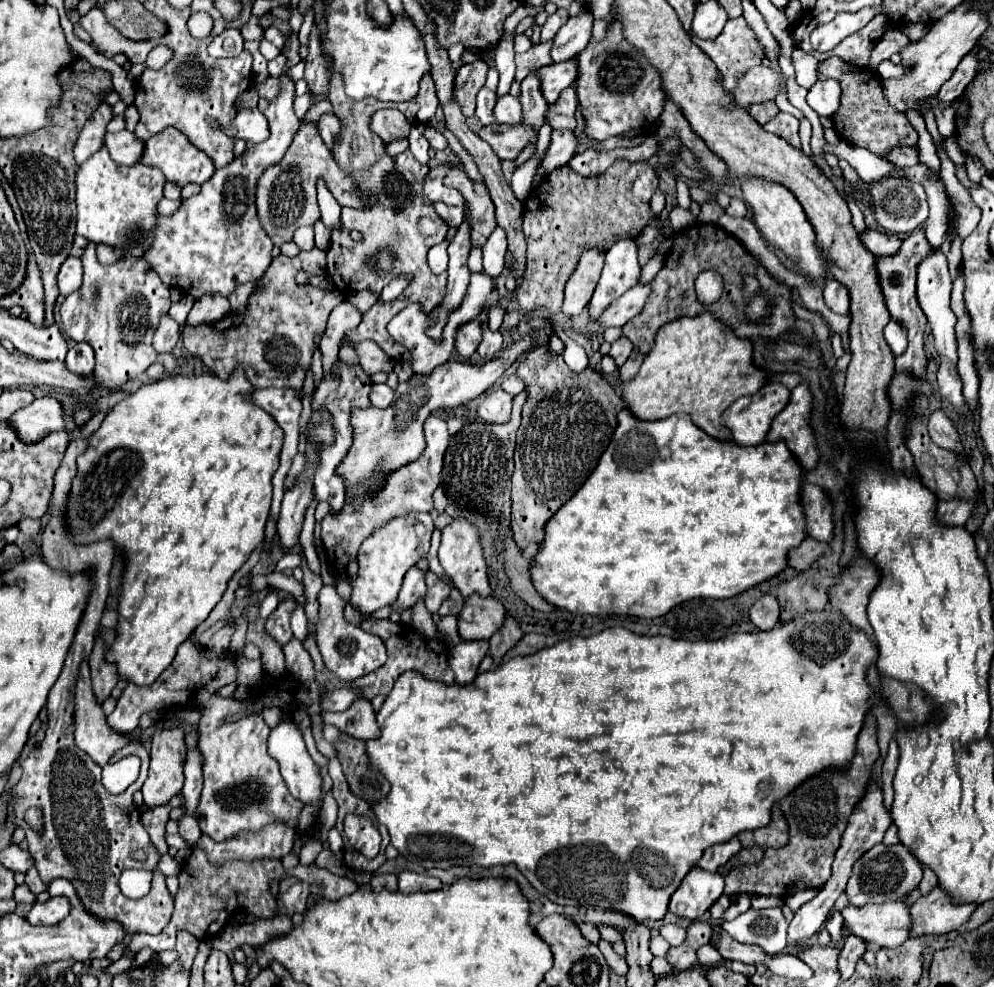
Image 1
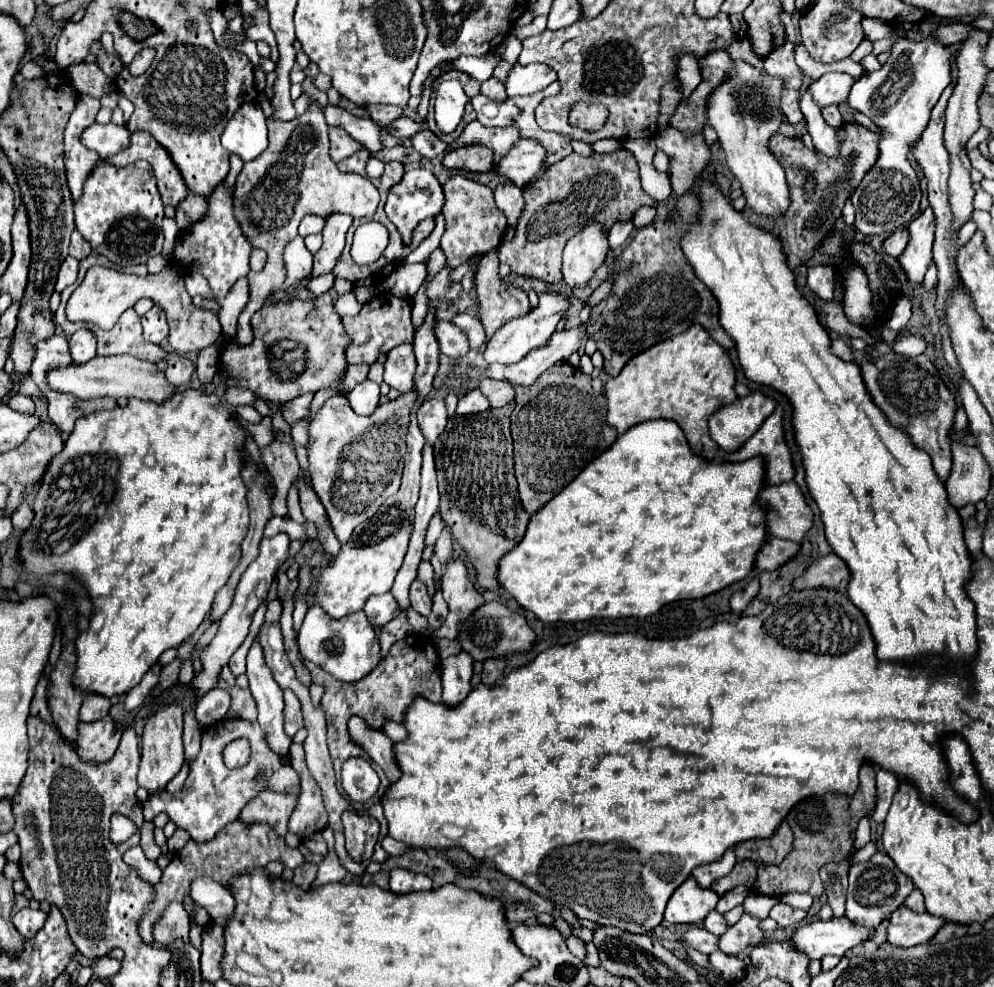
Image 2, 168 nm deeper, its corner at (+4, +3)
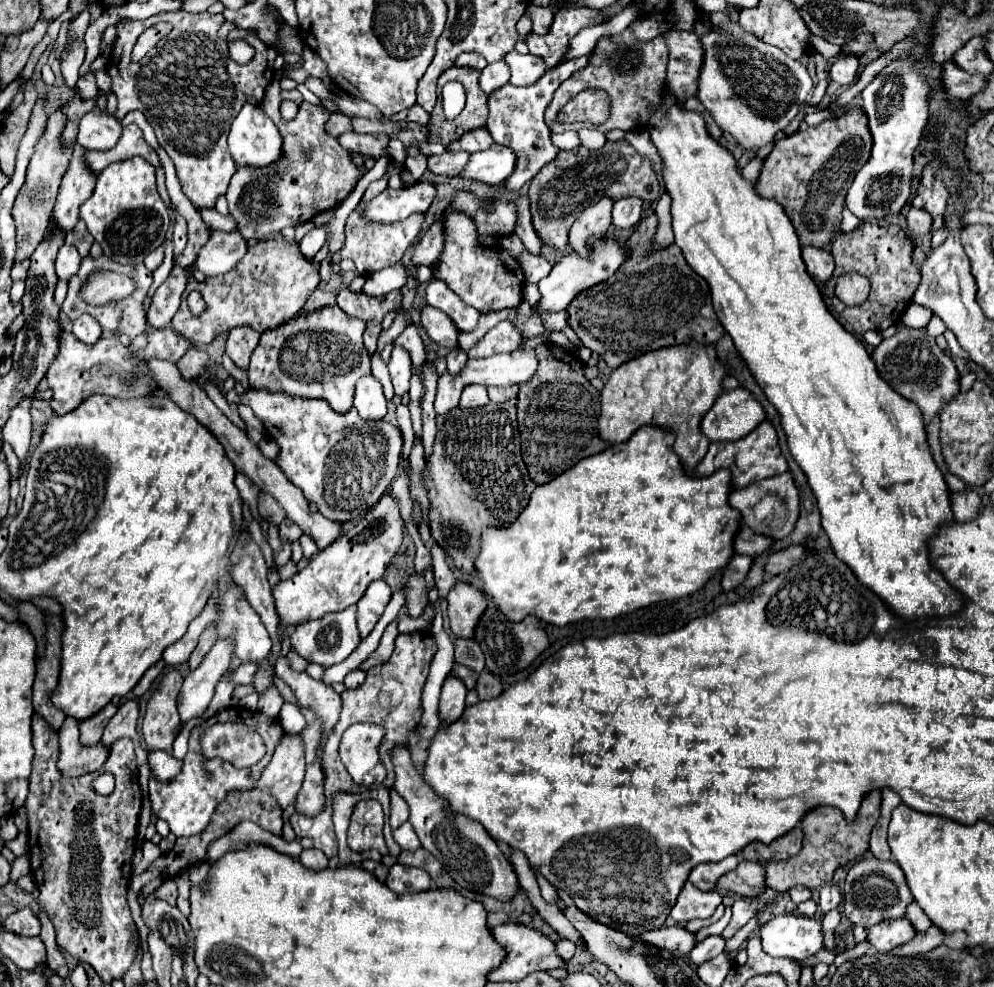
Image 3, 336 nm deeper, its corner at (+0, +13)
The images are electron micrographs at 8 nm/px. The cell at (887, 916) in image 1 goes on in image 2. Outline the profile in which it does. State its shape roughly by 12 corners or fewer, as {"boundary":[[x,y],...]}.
{"boundary":[[851,920],[797,926],[791,948],[809,960],[843,956],[873,934]]}

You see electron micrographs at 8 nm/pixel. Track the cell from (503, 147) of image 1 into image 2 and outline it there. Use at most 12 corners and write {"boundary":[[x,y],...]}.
{"boundary":[[463,146],[443,158],[447,170],[489,172],[493,152]]}

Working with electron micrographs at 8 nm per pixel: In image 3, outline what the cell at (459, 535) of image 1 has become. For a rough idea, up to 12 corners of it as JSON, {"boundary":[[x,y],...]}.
{"boundary":[[465,582],[447,594],[451,632],[473,638],[487,596]]}

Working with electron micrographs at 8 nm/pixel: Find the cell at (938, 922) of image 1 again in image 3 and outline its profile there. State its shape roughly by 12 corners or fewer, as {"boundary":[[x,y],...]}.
{"boundary":[[909,918],[883,920],[869,928],[869,942],[893,950],[915,936]]}

